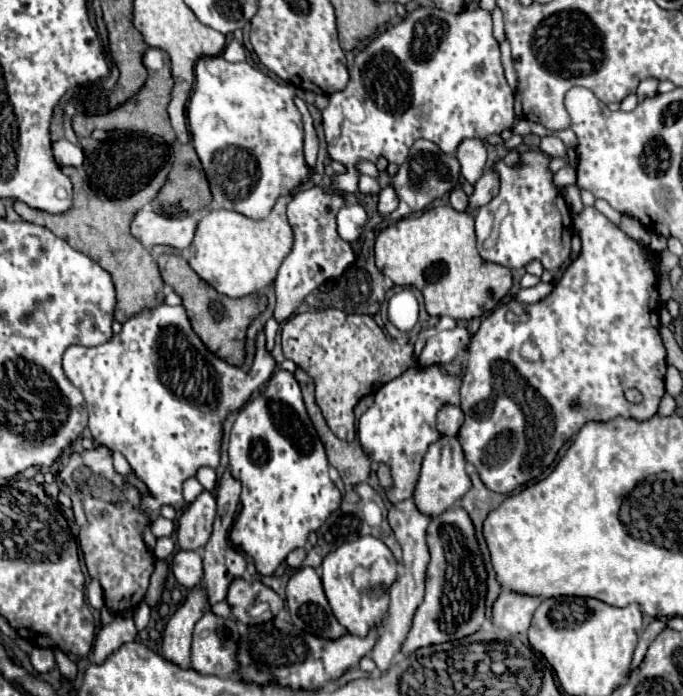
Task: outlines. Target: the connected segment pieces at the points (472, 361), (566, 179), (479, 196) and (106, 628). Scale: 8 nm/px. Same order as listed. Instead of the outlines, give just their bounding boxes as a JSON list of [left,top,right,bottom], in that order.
[[457,207,665,493],[553,165,577,189],[469,167,499,211],[93,617,137,665]]

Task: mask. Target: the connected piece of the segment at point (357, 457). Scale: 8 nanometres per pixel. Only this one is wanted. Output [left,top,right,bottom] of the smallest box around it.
[293,369,371,485]

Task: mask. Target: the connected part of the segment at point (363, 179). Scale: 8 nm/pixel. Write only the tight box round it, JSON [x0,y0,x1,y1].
[359,175,381,195]

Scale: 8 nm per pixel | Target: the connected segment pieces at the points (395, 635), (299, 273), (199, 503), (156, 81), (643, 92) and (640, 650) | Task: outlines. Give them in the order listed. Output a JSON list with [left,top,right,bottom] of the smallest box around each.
[[371,499,429,673],[273,187,355,323],[177,491,215,551],[95,59,173,135],[636,78,659,101],[633,619,665,669]]

